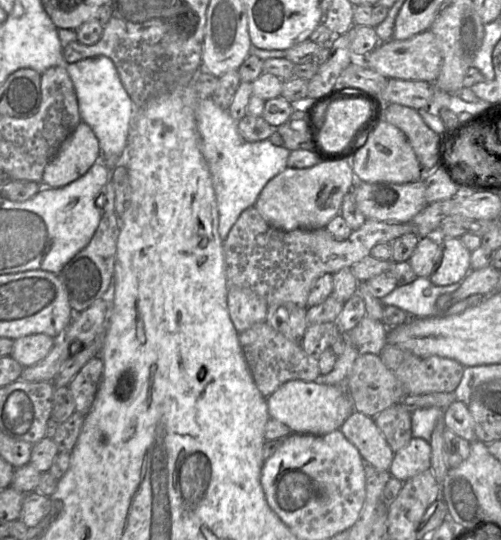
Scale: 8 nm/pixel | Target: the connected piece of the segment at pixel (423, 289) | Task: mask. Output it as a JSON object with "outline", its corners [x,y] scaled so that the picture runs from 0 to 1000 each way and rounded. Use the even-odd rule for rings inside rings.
{"outline":[[[832,513],[816,526],[790,531],[758,557],[764,567],[788,567],[806,574],[822,589],[910,583],[934,570],[932,556],[908,561],[888,576],[874,574],[870,557],[878,546],[908,541],[918,528],[920,522],[870,530],[860,524],[856,515]]]}

